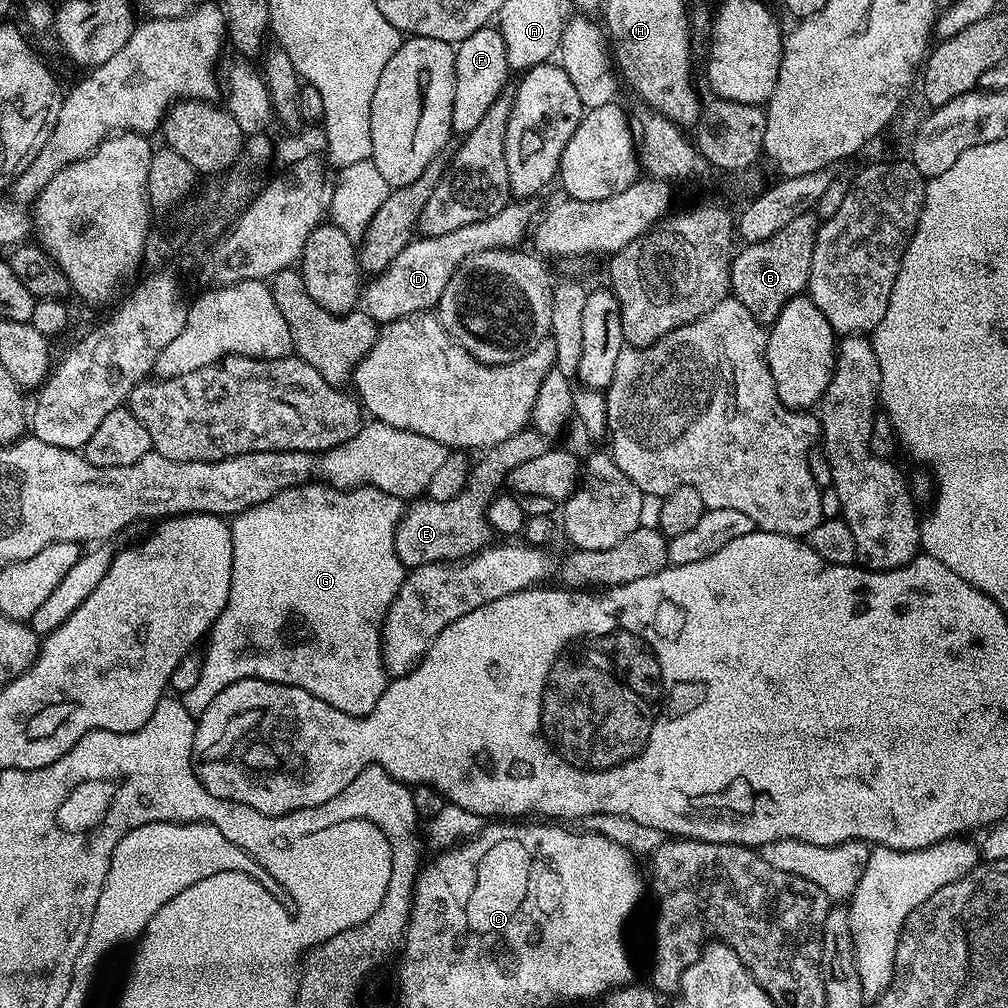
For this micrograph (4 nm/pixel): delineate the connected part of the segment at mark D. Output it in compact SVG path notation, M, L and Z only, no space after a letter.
M528 198L521 199L519 202L510 202L498 214L488 216L482 222L474 222L470 226L462 226L462 230L450 230L448 234L438 234L437 236L421 235L413 238L400 254L383 272L373 275L367 281L366 287L362 292L362 308L373 320L381 325L389 324L392 320L397 320L402 316L409 316L414 312L432 310L439 305L443 290L447 282L453 276L454 270L470 254L480 253L484 249L511 248L519 247L523 240L529 235L534 221L538 216L538 208L532 205L533 201Z

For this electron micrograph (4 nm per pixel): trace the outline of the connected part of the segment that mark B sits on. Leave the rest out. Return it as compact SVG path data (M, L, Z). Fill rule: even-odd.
M815 211L798 214L794 222L782 226L778 234L766 238L757 244L744 244L732 258L731 295L759 324L770 326L778 318L782 306L807 289L810 274L810 258L814 258L814 242L821 221Z

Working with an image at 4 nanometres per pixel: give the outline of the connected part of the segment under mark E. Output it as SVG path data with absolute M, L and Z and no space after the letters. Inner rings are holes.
M531 430L510 434L506 442L498 442L483 453L480 461L471 465L468 484L457 496L446 501L416 498L403 509L396 527L394 546L405 569L423 564L447 564L453 560L467 560L493 543L494 531L487 518L488 504L505 487L508 472L530 458L547 452L549 437Z

